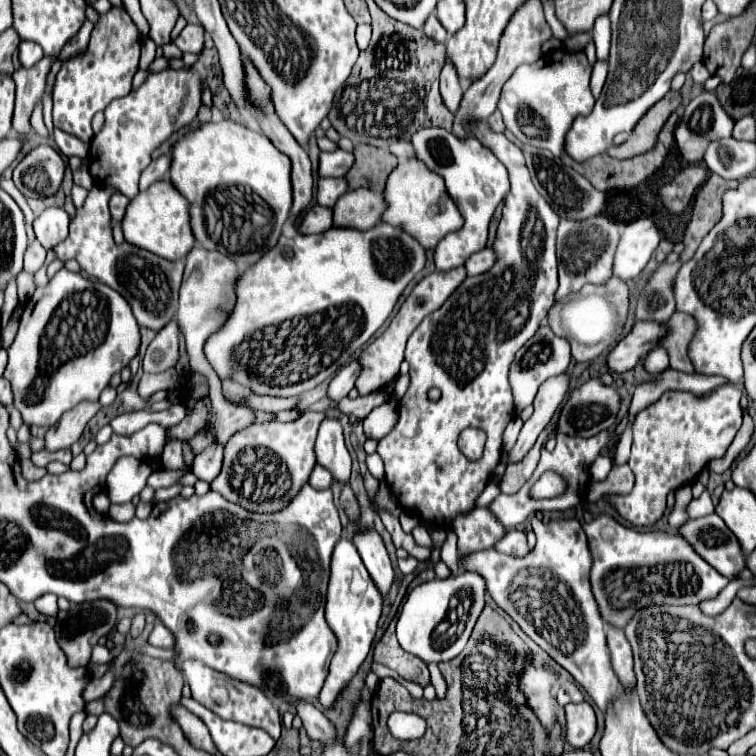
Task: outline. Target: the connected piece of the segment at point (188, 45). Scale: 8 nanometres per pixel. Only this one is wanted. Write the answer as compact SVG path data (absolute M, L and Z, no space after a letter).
M188 23L184 27L184 31L174 39L174 45L182 51L182 53L200 53L204 47L204 27L200 23L192 25Z

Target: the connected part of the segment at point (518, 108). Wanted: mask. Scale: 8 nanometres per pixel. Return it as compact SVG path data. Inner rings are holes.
M552 51L542 55L538 63L520 65L502 89L498 109L504 117L506 129L526 145L552 151L560 157L566 147L566 135L578 115L590 115L596 99L590 91L592 67L584 51ZM530 127L534 129L530 133Z

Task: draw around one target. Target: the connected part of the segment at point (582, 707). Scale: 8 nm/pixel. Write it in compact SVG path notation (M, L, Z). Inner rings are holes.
M582 701L576 705L566 705L566 721L568 721L568 743L572 747L584 747L596 733L596 713L590 703Z

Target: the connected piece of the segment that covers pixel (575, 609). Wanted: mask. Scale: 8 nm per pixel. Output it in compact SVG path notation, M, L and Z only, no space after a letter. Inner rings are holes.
M532 517L530 523L538 541L536 547L526 557L518 559L504 555L498 549L486 549L480 551L478 555L468 555L460 563L464 565L466 571L480 571L480 575L484 575L488 593L492 595L496 605L504 609L536 645L540 645L558 665L562 665L576 679L576 683L580 683L588 691L588 695L602 711L606 711L608 701L612 701L618 695L620 683L610 667L610 653L606 647L606 623L598 611L598 603L590 587L590 569L594 557L588 545L588 537L582 531L578 519L542 521L538 517Z

